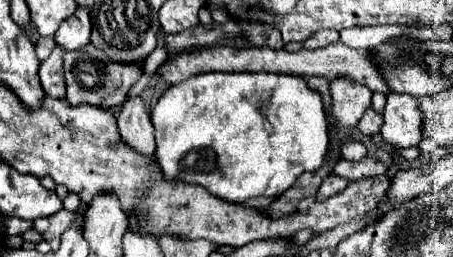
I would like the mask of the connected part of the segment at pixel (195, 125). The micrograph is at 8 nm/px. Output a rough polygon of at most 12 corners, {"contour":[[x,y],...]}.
{"contour":[[203,73],[151,109],[167,181],[279,197],[329,147],[301,77]]}

